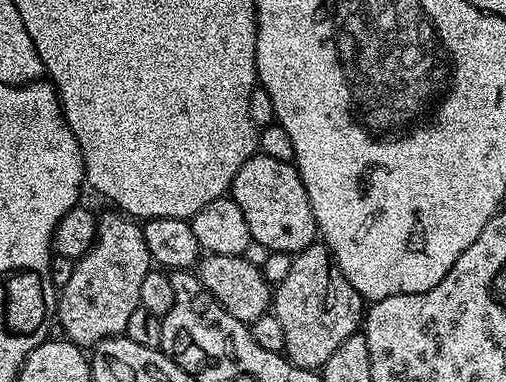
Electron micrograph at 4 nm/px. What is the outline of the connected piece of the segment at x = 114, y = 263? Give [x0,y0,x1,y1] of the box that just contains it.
[56,214,152,350]

